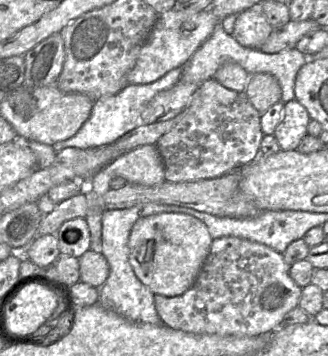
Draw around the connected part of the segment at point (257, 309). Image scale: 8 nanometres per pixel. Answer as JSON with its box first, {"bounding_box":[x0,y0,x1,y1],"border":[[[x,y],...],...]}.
{"bounding_box":[154,236,302,336],"border":[[[234,236],[212,240],[209,254],[191,288],[174,297],[154,295],[155,309],[163,324],[189,333],[220,336],[271,335],[283,325],[284,316],[299,306],[302,288],[289,276],[290,265],[271,247]]]}

